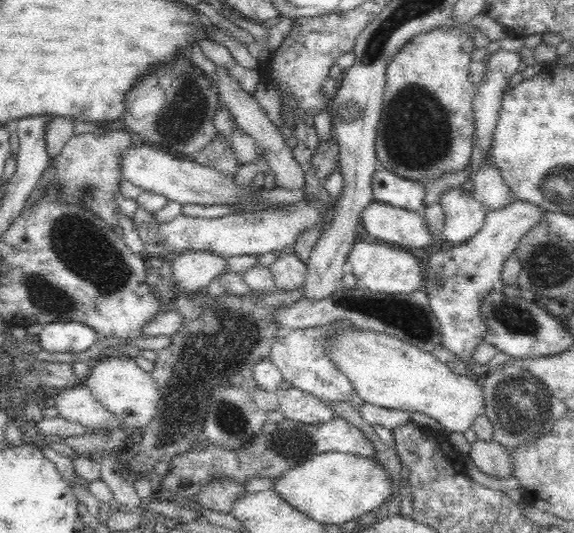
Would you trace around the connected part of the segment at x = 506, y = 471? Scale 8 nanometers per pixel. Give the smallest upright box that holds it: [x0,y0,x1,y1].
[468,439,513,479]

